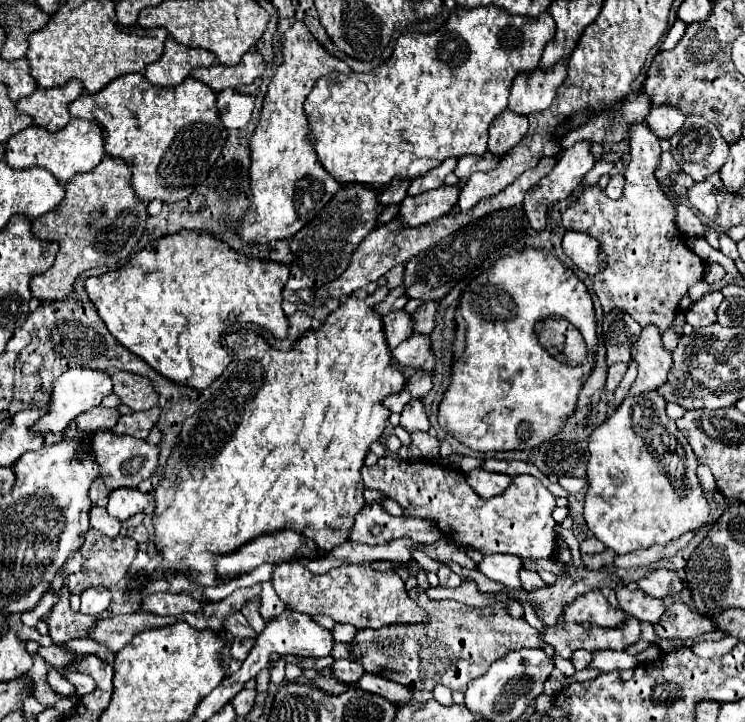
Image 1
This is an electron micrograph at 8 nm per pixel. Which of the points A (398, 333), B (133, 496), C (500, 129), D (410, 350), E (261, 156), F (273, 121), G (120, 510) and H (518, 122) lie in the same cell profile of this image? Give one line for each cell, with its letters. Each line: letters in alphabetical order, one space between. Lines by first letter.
A
B G
C H
D
E F

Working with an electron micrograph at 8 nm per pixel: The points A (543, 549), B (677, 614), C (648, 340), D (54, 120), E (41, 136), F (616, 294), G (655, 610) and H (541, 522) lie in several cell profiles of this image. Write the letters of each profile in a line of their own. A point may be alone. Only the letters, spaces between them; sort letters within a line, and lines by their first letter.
A H
B
C
D
E
F
G

